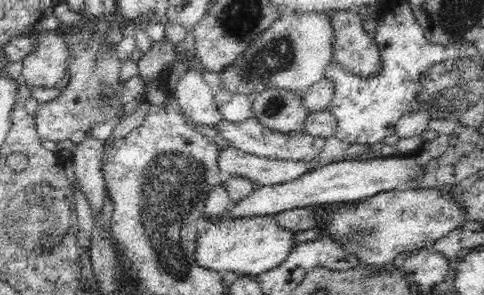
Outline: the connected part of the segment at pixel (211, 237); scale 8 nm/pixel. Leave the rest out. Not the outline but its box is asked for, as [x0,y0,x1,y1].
[196,215,294,276]

